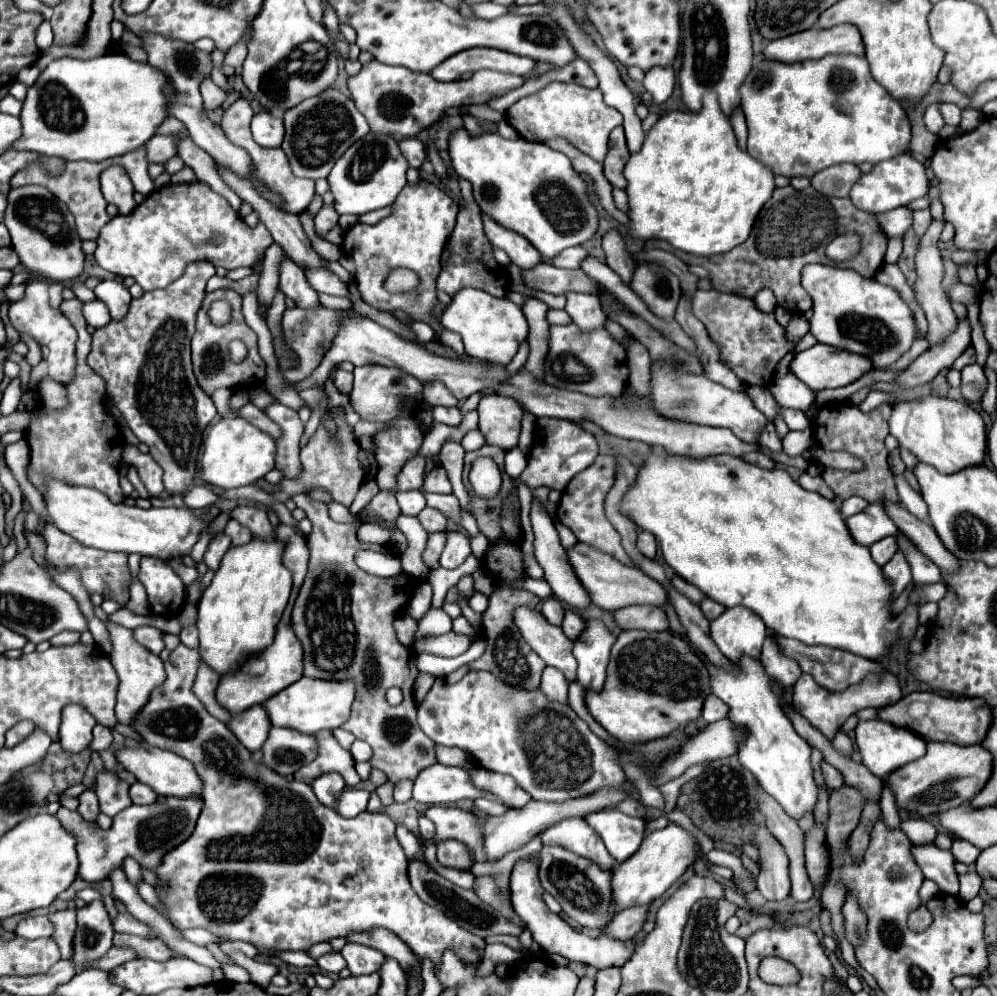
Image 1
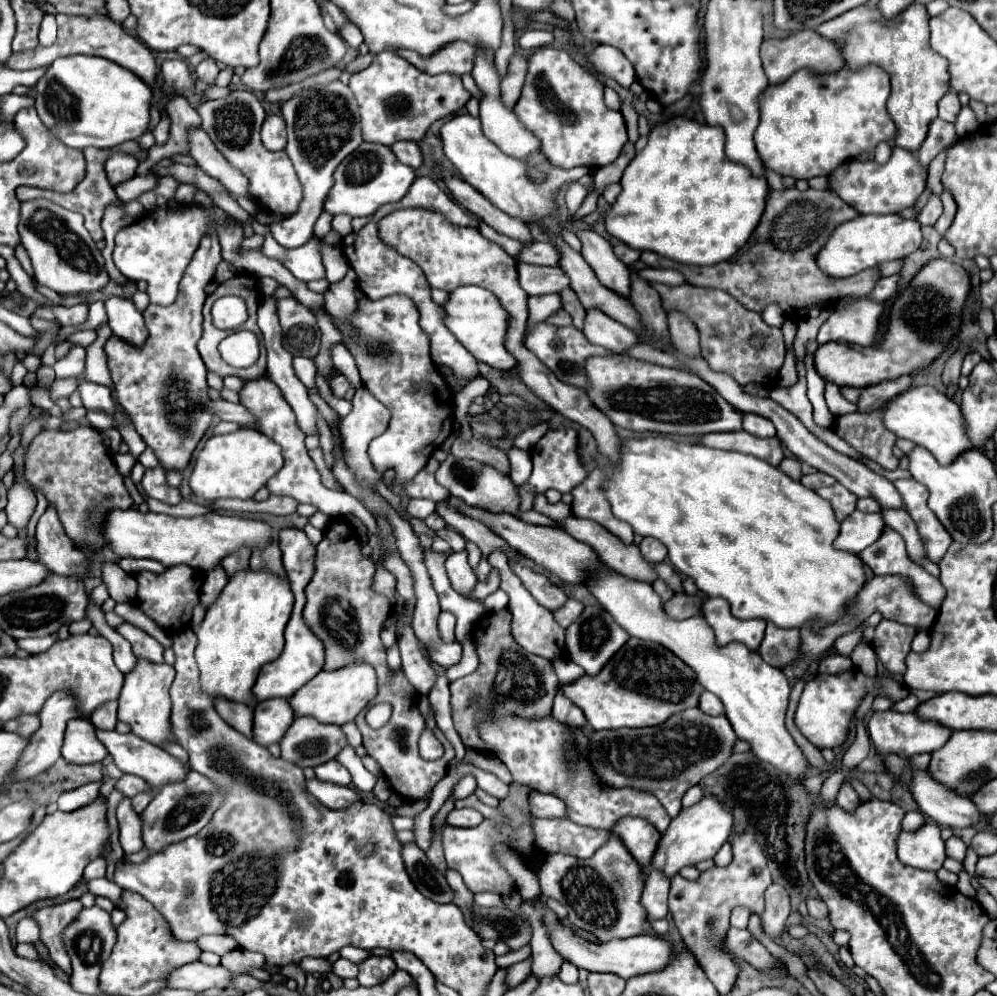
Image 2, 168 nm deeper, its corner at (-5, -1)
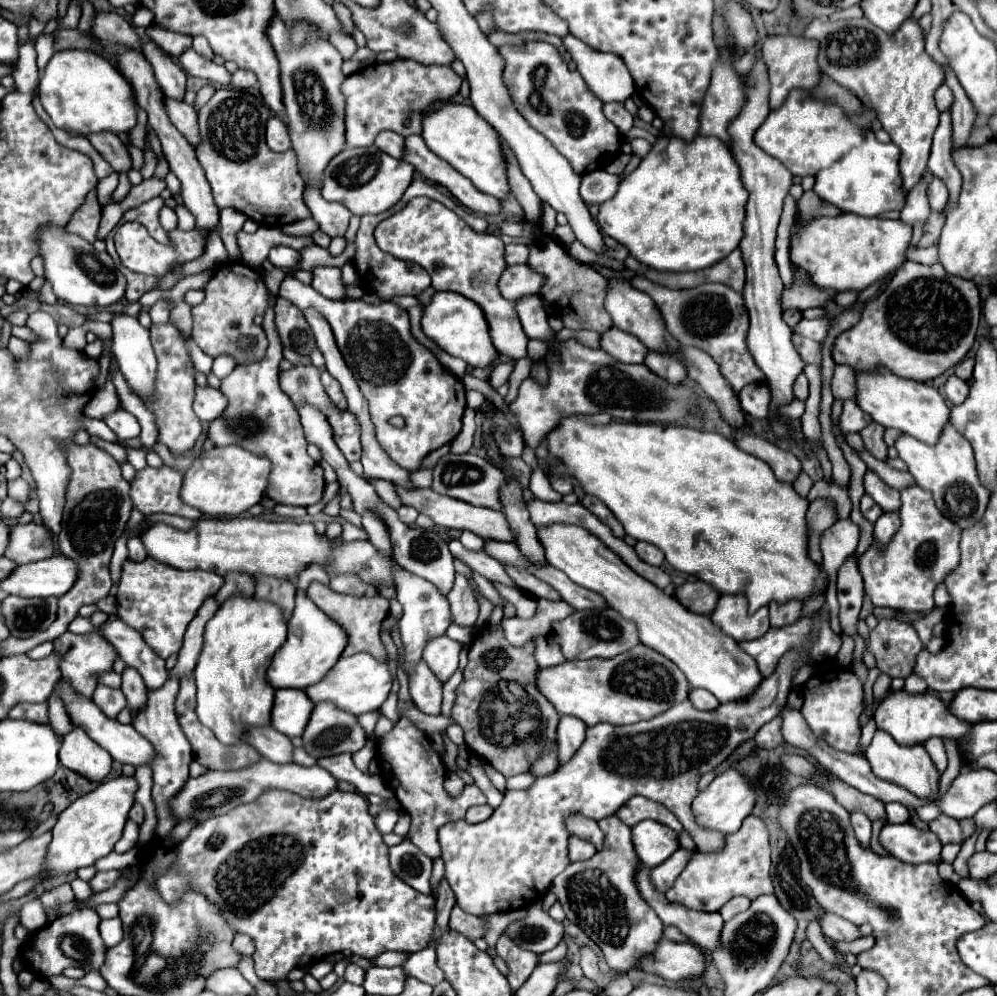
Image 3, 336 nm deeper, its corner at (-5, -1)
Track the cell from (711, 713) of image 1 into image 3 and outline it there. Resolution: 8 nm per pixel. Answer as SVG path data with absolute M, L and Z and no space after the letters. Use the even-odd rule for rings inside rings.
M691 688L689 690L689 700L693 702L693 706L697 710L715 710L719 706L717 698L711 692L701 690L701 688Z

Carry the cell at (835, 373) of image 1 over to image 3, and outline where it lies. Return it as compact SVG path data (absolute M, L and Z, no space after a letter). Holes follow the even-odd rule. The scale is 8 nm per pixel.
M905 262L901 270L893 274L885 290L865 304L861 322L835 340L833 360L837 364L849 364L853 370L873 370L877 366L885 366L901 378L927 382L941 376L945 370L953 368L965 358L975 342L979 316L981 300L975 282L947 274L939 264L923 266L917 262ZM903 338L917 338L917 348L909 346Z

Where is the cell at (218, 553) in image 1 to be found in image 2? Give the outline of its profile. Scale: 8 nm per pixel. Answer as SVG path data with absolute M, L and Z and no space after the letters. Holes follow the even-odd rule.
M217 564L211 572L205 574L205 580L203 580L203 586L201 586L201 602L205 606L209 606L217 598L217 594L223 590L225 584L227 584L225 568L221 568L221 564Z

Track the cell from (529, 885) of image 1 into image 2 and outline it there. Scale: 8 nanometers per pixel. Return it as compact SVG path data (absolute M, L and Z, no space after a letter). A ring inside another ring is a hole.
M535 896L531 900L531 904L533 904L533 908L543 912L543 926L545 926L549 940L551 940L553 948L557 950L557 954L563 960L573 962L577 968L585 968L589 972L611 972L611 974L617 974L621 978L631 978L631 976L637 976L637 974L661 970L669 962L671 946L669 946L667 940L663 940L659 936L639 934L639 936L633 936L633 938L617 938L617 940L611 940L611 942L605 942L605 944L595 944L595 942L589 942L589 940L577 936L569 926L563 926L561 920L547 908L547 904L543 902L541 896Z

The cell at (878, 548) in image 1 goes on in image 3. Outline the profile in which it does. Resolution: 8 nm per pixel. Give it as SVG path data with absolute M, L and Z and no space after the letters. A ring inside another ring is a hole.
M883 514L875 522L875 532L873 534L881 544L885 544L895 536L897 528L899 528L899 514Z

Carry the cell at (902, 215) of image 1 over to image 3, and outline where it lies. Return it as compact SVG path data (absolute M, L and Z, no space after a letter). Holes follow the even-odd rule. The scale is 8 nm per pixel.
M839 214L833 218L809 218L809 222L801 222L795 234L791 234L789 242L789 260L793 266L805 270L817 288L829 288L835 292L863 292L871 284L889 278L903 262L905 250L911 240L913 228L903 224L901 220L889 218L867 218L857 214Z

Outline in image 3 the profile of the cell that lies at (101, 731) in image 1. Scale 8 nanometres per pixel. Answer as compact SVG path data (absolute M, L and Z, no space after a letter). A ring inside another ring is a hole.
M99 684L99 686L95 688L95 692L93 692L93 702L95 702L109 718L115 718L115 716L127 706L125 696L123 696L121 690L113 690L113 688L103 686L103 684Z

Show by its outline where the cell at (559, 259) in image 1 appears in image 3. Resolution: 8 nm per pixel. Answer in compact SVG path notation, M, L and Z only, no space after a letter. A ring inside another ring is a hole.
M509 244L505 246L505 262L511 264L525 264L529 248L525 244Z

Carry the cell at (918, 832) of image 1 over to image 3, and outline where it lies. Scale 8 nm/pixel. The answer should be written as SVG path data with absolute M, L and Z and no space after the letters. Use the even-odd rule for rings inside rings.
M893 802L893 804L887 804L885 808L887 808L887 820L889 820L889 824L903 824L903 822L907 822L909 810L905 806Z

